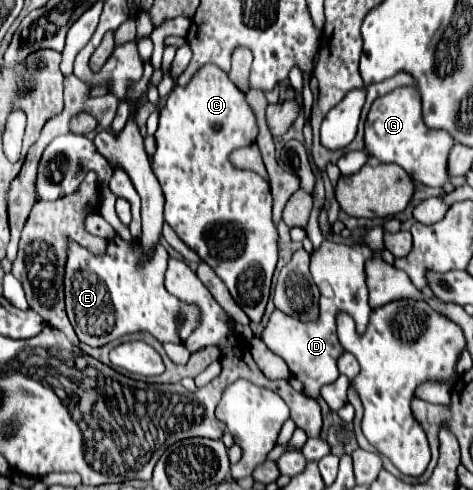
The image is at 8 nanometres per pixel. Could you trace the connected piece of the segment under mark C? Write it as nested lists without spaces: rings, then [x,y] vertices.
[[[202,66],[188,86],[172,90],[154,136],[158,150],[152,170],[166,196],[164,220],[184,236],[184,244],[200,248],[200,260],[220,276],[232,298],[258,324],[278,262],[278,228],[272,220],[268,182],[256,172],[236,170],[228,160],[232,150],[250,146],[258,138],[256,116],[246,94],[218,66]]]

